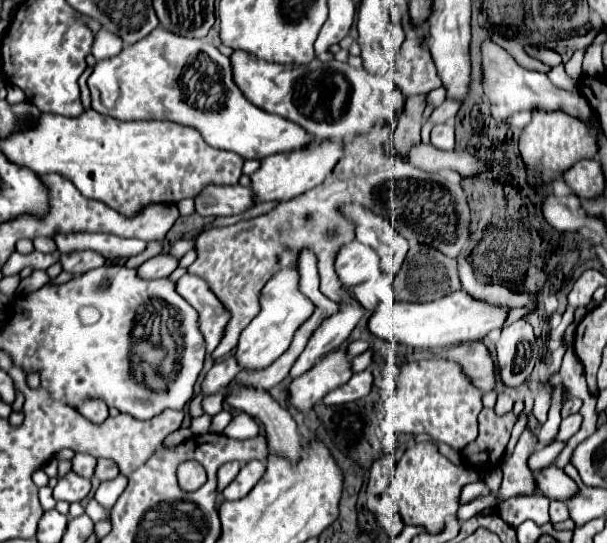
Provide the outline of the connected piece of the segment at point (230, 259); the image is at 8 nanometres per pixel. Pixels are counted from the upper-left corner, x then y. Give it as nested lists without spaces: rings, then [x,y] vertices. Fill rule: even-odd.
[[[388,127],[388,131],[380,131],[380,133],[372,133],[372,135],[358,135],[352,143],[346,143],[344,147],[344,155],[340,157],[340,161],[336,163],[336,167],[332,169],[332,173],[328,175],[328,179],[324,179],[318,187],[306,191],[304,195],[290,199],[288,203],[280,203],[276,205],[270,213],[264,213],[260,217],[248,219],[248,221],[240,221],[236,225],[230,227],[218,227],[218,229],[208,229],[204,231],[198,239],[196,239],[196,251],[198,251],[198,259],[188,267],[190,275],[198,275],[202,279],[208,281],[208,285],[212,287],[212,291],[218,295],[218,299],[228,307],[228,311],[232,313],[232,319],[226,327],[224,339],[220,341],[220,345],[214,349],[212,357],[220,359],[224,355],[228,355],[240,339],[242,329],[260,313],[260,293],[262,287],[272,279],[272,275],[276,273],[278,267],[278,257],[284,249],[292,249],[300,255],[302,249],[310,249],[316,259],[318,259],[318,275],[320,275],[320,291],[332,299],[332,301],[342,301],[344,293],[342,293],[342,285],[338,281],[338,275],[334,271],[334,259],[340,251],[342,245],[354,241],[354,223],[342,215],[342,205],[354,203],[354,205],[362,205],[364,209],[372,211],[372,213],[380,213],[382,217],[386,217],[396,231],[408,239],[410,243],[422,243],[428,247],[438,249],[442,255],[458,259],[458,255],[462,253],[462,249],[468,245],[470,241],[470,207],[468,201],[464,197],[462,185],[460,183],[450,183],[444,177],[436,175],[436,173],[426,173],[420,171],[408,163],[402,163],[400,159],[392,159],[388,155],[384,155],[380,151],[380,147],[394,135],[394,127]],[[334,229],[336,235],[332,239],[326,237],[326,231]]]

